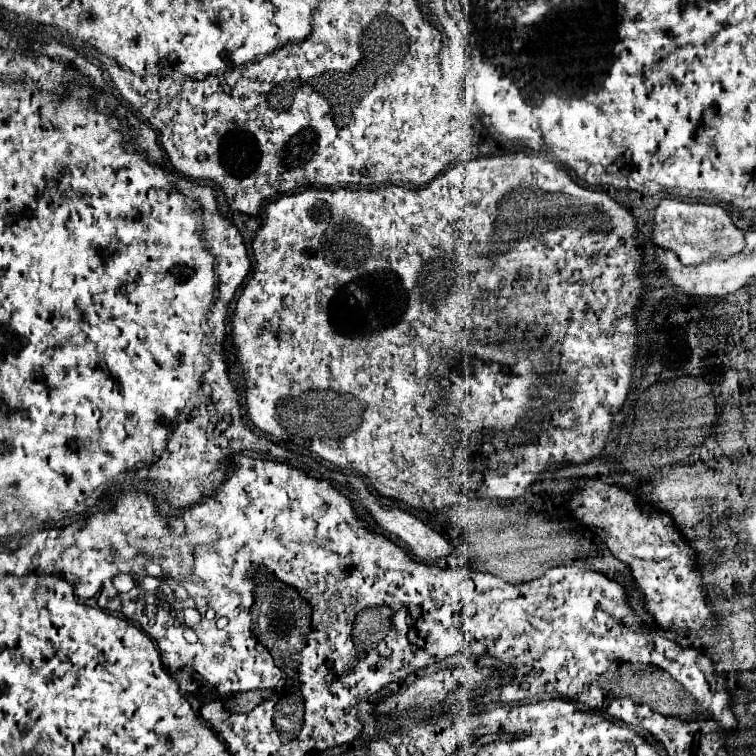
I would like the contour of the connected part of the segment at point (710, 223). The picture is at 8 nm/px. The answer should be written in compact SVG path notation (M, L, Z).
M662 200L656 208L654 244L674 250L684 264L700 264L712 258L730 258L744 250L744 230L736 228L730 216L718 204L688 204L680 200Z

